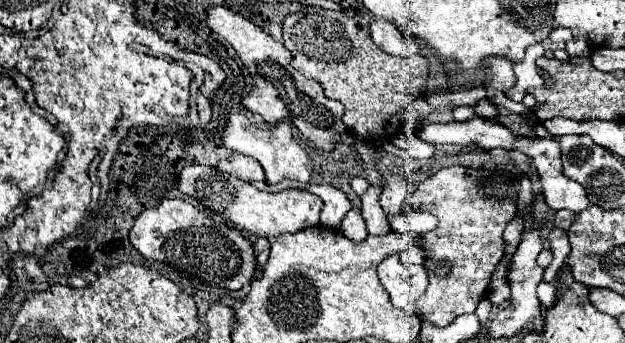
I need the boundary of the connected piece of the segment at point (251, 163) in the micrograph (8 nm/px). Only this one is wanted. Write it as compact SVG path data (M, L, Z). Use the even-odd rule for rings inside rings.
M234 153L232 159L230 159L232 167L234 167L234 175L238 175L240 179L244 181L264 181L264 169L262 165L248 157L248 155L240 155L240 153Z

